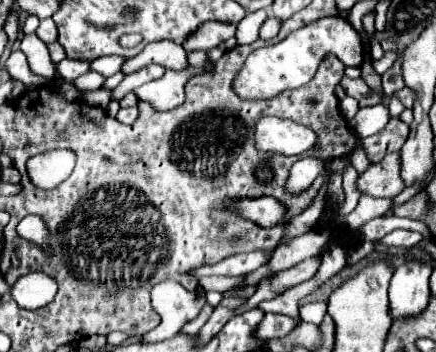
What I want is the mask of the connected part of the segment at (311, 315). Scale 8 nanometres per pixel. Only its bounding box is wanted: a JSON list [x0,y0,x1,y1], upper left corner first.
[299,303,327,325]

